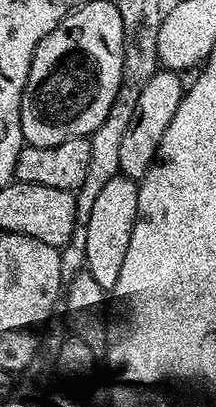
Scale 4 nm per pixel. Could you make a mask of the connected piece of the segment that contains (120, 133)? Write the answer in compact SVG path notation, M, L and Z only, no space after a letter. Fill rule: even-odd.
M142 37L142 47L132 47L130 55L124 55L122 83L120 84L118 95L110 107L110 115L106 115L102 127L94 130L90 138L90 167L86 171L86 179L80 184L76 193L76 223L80 227L72 232L72 237L68 240L68 244L60 250L62 271L65 278L68 279L75 277L77 273L85 268L86 231L82 227L88 222L90 209L94 207L94 199L98 199L98 195L102 192L102 187L106 187L106 183L110 183L110 179L114 179L120 173L118 150L122 148L122 138L125 137L126 131L136 114L138 95L142 95L142 87L146 87L146 83L150 83L150 79L158 71L158 65L153 61L148 61L148 57L152 57L152 47L148 47L144 41L150 41L150 39ZM134 57L144 57L144 59L134 59Z

